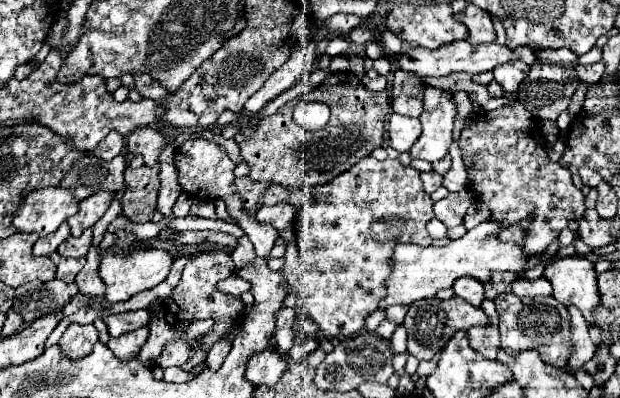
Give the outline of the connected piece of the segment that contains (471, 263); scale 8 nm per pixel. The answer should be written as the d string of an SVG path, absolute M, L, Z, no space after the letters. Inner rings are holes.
M485 221L445 247L421 247L399 243L391 257L391 277L385 281L387 297L379 301L379 309L387 309L389 305L413 305L419 299L435 297L437 291L451 287L455 279L461 275L471 275L485 283L489 281L493 271L525 271L525 261L529 255L525 255L519 245L499 243L497 229L497 223Z

